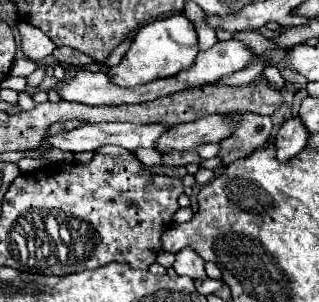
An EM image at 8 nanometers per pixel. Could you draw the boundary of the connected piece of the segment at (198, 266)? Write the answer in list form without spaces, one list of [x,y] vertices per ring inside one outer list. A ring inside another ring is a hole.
[[[182,248],[176,254],[174,270],[178,276],[190,276],[190,278],[206,278],[204,272],[204,260],[192,250],[192,248]]]

